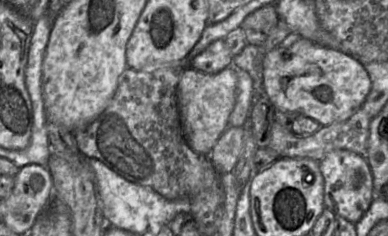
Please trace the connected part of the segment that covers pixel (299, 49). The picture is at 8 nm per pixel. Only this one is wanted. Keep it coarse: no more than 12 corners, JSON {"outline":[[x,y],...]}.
{"outline":[[294,33],[263,56],[277,109],[321,126],[371,89],[355,57]]}

